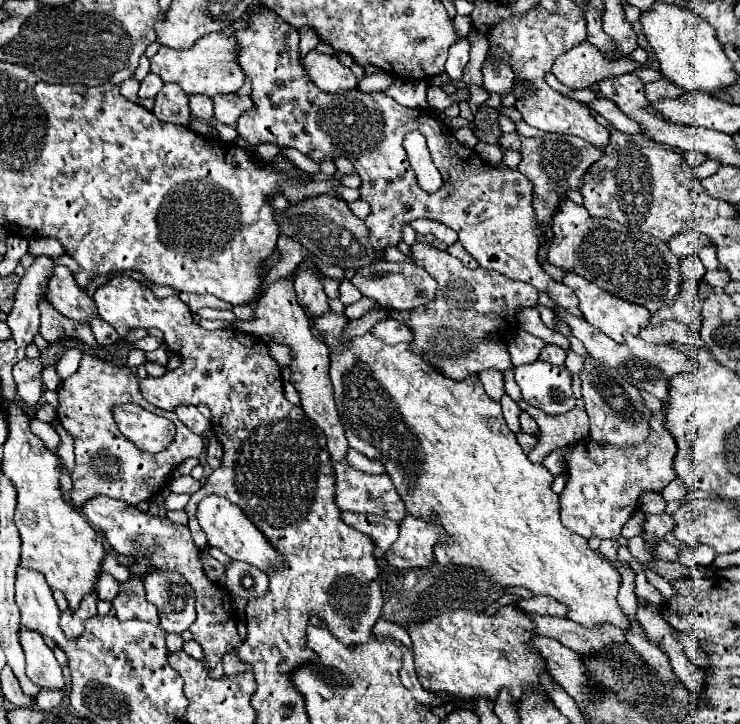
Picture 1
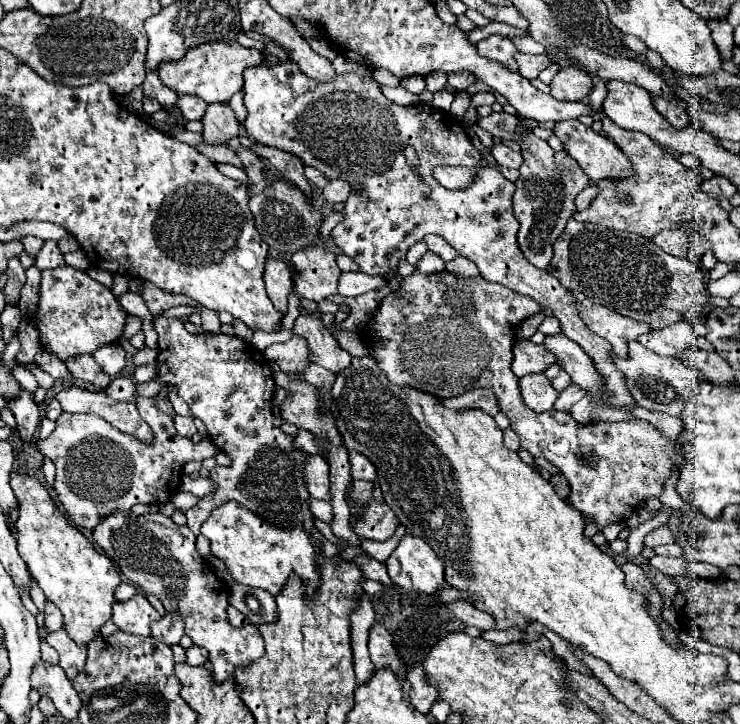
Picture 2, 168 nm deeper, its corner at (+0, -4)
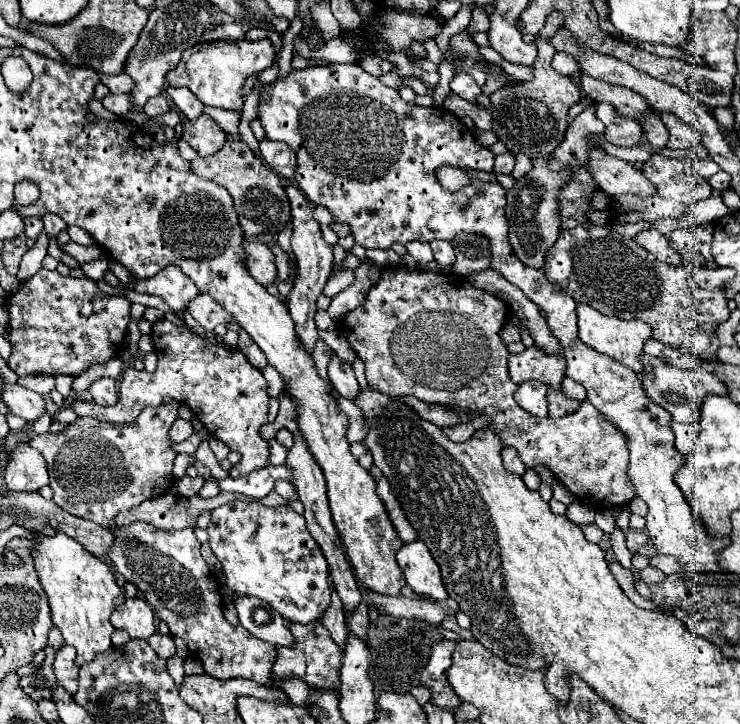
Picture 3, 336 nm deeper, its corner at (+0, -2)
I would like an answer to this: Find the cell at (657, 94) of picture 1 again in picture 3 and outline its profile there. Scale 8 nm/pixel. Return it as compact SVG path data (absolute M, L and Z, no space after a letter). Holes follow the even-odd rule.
M666 111L660 117L662 117L666 129L670 131L670 137L666 143L668 149L690 149L700 143L700 133L694 131L692 127L688 127L688 123L684 123L682 119L676 119L676 115L668 115L668 111Z

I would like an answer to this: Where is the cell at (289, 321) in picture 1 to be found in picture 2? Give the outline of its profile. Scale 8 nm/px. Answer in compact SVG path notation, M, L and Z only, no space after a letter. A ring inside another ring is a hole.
M268 257L266 267L264 267L264 283L266 283L266 293L276 305L276 309L286 313L288 295L292 289L292 271L288 263Z

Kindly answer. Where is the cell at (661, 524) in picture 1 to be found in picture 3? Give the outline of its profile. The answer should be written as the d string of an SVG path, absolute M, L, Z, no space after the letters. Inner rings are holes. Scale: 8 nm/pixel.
M630 529L626 533L626 545L630 551L638 551L640 547L644 547L648 543L648 531L638 531L638 529Z

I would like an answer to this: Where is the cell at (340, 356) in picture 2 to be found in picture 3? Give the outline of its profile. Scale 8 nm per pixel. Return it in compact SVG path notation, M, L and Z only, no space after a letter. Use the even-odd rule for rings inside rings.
M332 351L332 359L328 363L328 377L334 385L334 389L346 397L346 399L354 399L360 391L358 387L358 381L356 381L356 375L354 375L354 369L350 363L342 361L334 351Z

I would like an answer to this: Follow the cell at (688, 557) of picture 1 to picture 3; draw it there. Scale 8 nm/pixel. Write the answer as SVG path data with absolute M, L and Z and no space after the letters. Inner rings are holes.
M648 565L640 571L640 579L644 579L646 583L660 583L662 581L662 571L658 567Z

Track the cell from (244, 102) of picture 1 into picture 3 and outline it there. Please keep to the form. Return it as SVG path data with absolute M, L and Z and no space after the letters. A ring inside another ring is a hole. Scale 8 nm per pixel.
M202 113L196 121L186 121L182 137L184 137L184 141L188 141L198 151L200 157L214 155L228 141L228 135L206 113Z

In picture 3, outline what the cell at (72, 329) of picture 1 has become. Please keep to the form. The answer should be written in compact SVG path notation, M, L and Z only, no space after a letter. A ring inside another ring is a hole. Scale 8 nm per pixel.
M98 379L94 381L90 387L88 387L92 399L98 403L98 405L114 405L116 399L118 399L118 393L116 393L116 381L114 379Z

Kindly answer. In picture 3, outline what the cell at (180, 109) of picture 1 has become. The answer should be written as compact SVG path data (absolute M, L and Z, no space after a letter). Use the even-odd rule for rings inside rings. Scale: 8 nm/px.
M100 75L100 81L112 91L112 93L128 93L132 89L132 79L128 75Z

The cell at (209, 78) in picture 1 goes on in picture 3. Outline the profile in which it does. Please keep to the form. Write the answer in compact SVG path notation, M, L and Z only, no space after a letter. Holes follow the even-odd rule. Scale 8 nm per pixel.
M270 39L262 41L212 41L200 43L184 51L176 69L166 75L170 87L188 87L204 105L220 109L242 109L240 89L246 77L264 71L274 61Z

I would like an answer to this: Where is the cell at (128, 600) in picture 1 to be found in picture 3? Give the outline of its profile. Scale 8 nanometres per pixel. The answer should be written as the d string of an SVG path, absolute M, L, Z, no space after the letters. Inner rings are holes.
M134 597L134 599L126 599L124 605L116 607L110 623L116 629L124 629L130 633L130 637L140 637L140 639L148 639L154 631L154 611L148 605L146 599L142 597Z

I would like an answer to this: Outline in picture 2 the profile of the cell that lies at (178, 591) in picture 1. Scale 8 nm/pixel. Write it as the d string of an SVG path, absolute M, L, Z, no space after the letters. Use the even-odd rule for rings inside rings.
M166 613L166 617L152 625L152 637L170 647L178 645L184 637L184 621L180 621L180 617L176 617L174 613Z

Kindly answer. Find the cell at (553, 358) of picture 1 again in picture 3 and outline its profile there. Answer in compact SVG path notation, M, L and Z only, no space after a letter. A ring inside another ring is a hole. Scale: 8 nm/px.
M548 387L546 399L548 399L548 415L552 415L552 417L564 417L580 407L580 403L576 399L566 397L562 389L554 389L554 387Z

